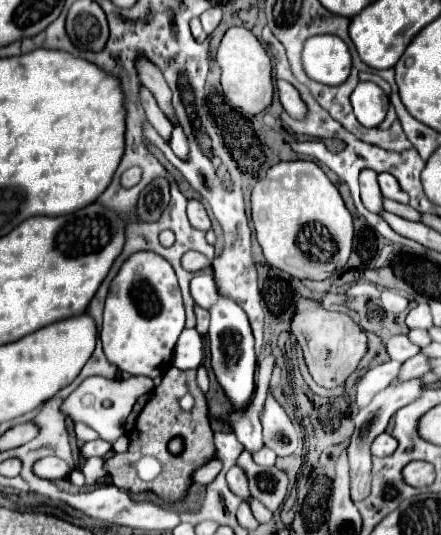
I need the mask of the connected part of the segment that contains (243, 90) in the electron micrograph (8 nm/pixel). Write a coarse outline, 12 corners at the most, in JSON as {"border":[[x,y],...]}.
{"border":[[229,28],[215,56],[223,94],[257,114],[273,100],[271,60],[251,30]]}

